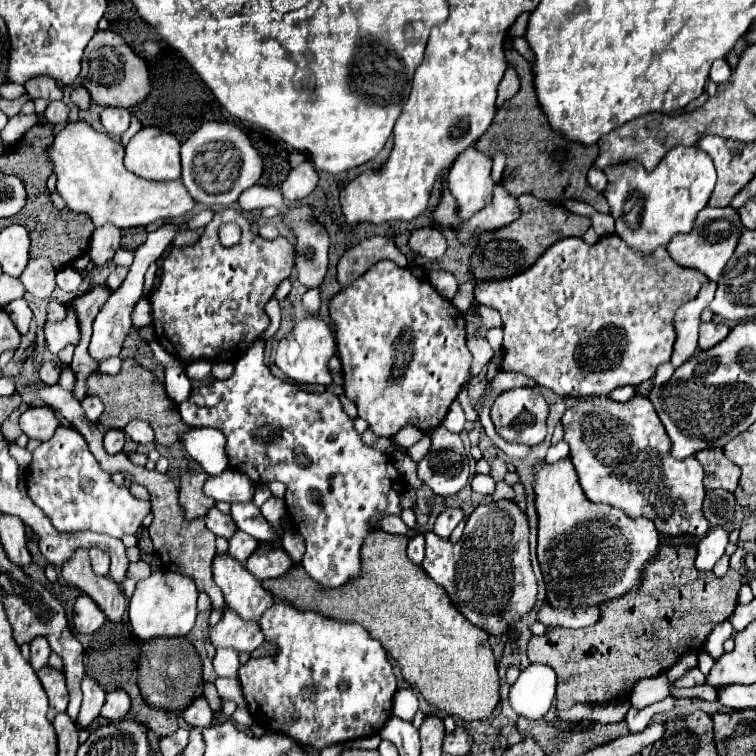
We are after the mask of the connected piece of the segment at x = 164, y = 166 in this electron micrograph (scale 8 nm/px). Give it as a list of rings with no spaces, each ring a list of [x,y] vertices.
[[[142,128],[126,146],[126,168],[146,180],[180,178],[180,142],[160,128]]]

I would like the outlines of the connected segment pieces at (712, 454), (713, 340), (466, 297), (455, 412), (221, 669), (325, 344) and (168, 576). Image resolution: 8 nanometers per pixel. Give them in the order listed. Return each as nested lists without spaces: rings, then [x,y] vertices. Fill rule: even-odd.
[[[720,448],[698,452],[696,458],[700,460],[704,468],[704,486],[710,488],[724,488],[728,492],[734,492],[740,480],[740,468],[724,456]]]
[[[702,322],[700,324],[700,340],[698,340],[698,346],[702,350],[708,350],[712,346],[716,346],[720,340],[724,340],[728,336],[730,328],[724,324],[724,322]]]
[[[474,280],[472,282],[466,282],[458,288],[456,296],[452,298],[452,304],[460,310],[460,312],[466,312],[470,306],[472,306],[472,300],[474,300]]]
[[[455,400],[446,415],[446,418],[443,421],[443,425],[448,428],[451,432],[460,434],[464,429],[466,422],[465,414],[462,414],[462,407],[460,403]],[[452,408],[452,410],[451,410]]]
[[[220,648],[216,652],[216,658],[214,658],[214,670],[218,676],[224,676],[224,678],[236,678],[238,674],[238,652],[232,652],[232,648]]]
[[[306,314],[302,320],[296,322],[296,326],[290,330],[286,338],[278,342],[276,350],[276,366],[294,382],[298,384],[322,384],[328,386],[332,382],[330,370],[328,370],[328,360],[336,354],[336,344],[334,344],[334,334],[328,328],[328,324],[318,318],[316,314]]]
[[[156,570],[146,580],[142,580],[136,586],[134,596],[130,598],[130,622],[132,630],[142,640],[152,638],[178,638],[186,636],[196,622],[196,600],[198,600],[198,588],[190,576],[174,574]]]

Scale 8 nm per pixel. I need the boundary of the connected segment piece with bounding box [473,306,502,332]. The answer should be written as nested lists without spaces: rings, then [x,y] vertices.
[[[481,306],[481,309],[476,309],[477,311],[473,311],[480,316],[480,320],[482,321],[481,328],[484,329],[484,332],[490,330],[490,328],[494,328],[494,326],[502,326],[502,320],[500,320],[500,314],[496,312],[496,310],[492,310],[492,308],[488,309],[486,306]]]

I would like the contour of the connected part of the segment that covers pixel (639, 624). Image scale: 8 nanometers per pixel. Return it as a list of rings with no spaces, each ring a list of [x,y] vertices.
[[[662,544],[656,560],[644,568],[644,580],[636,592],[626,592],[618,598],[608,600],[600,606],[600,618],[596,624],[580,630],[568,630],[562,626],[546,626],[544,636],[532,636],[528,642],[528,660],[532,664],[546,664],[556,672],[556,708],[564,710],[574,704],[608,704],[626,700],[634,684],[648,676],[658,676],[664,668],[670,668],[684,650],[698,650],[704,646],[712,628],[734,612],[738,590],[740,590],[740,572],[730,568],[722,578],[716,578],[714,572],[700,572],[694,564],[696,546],[670,546]]]

